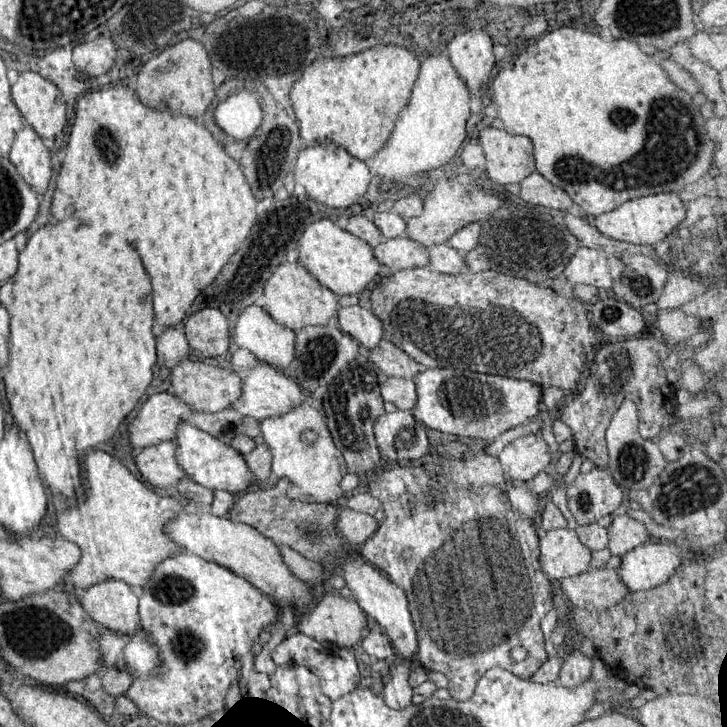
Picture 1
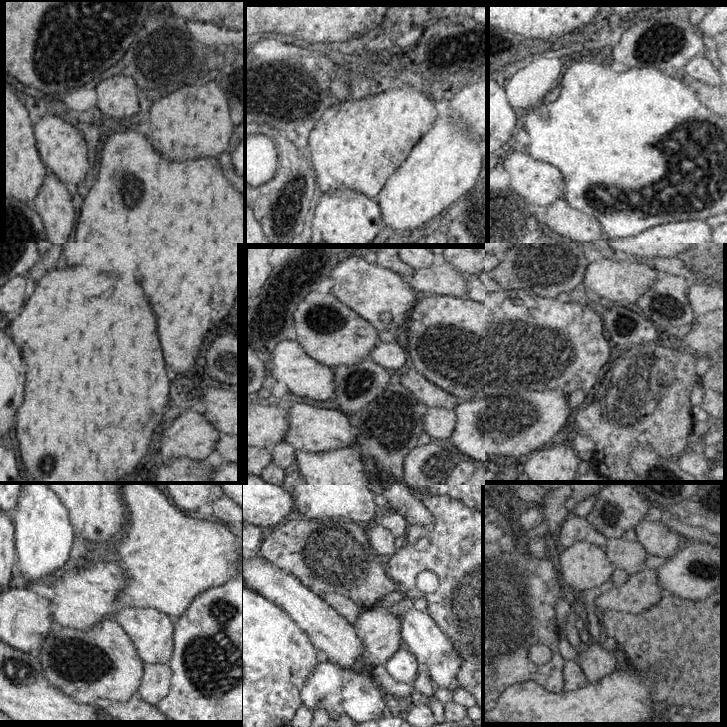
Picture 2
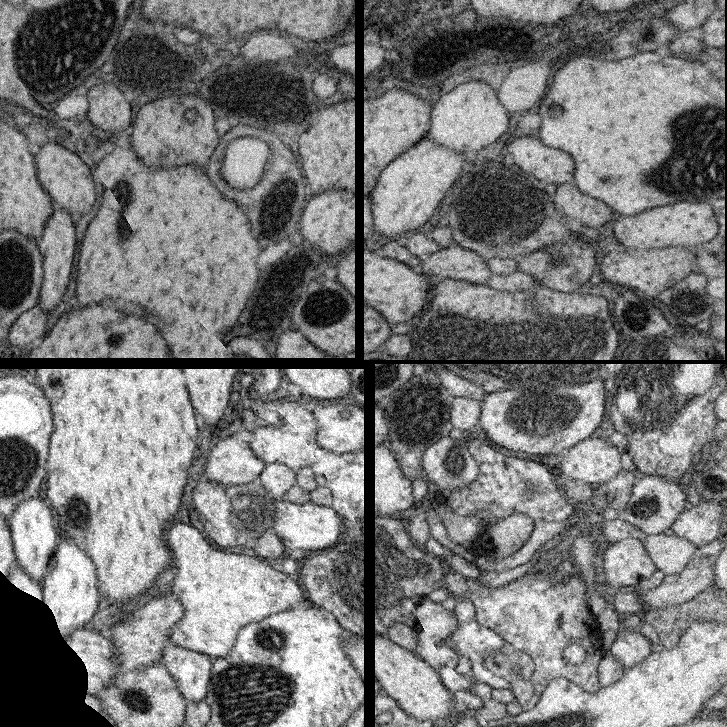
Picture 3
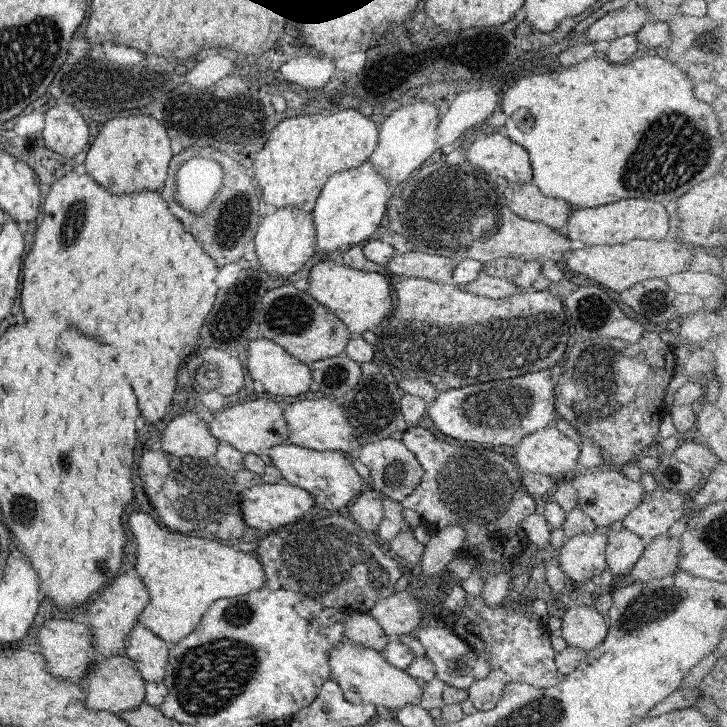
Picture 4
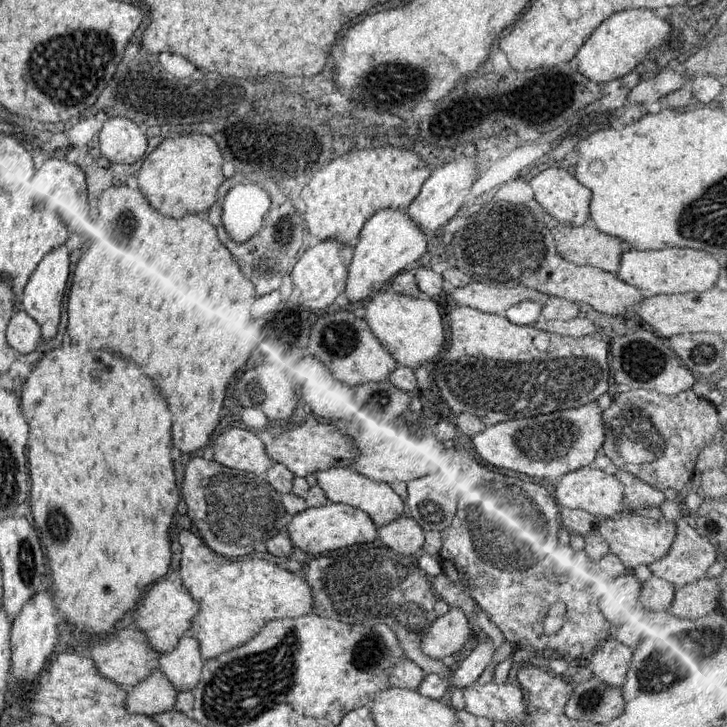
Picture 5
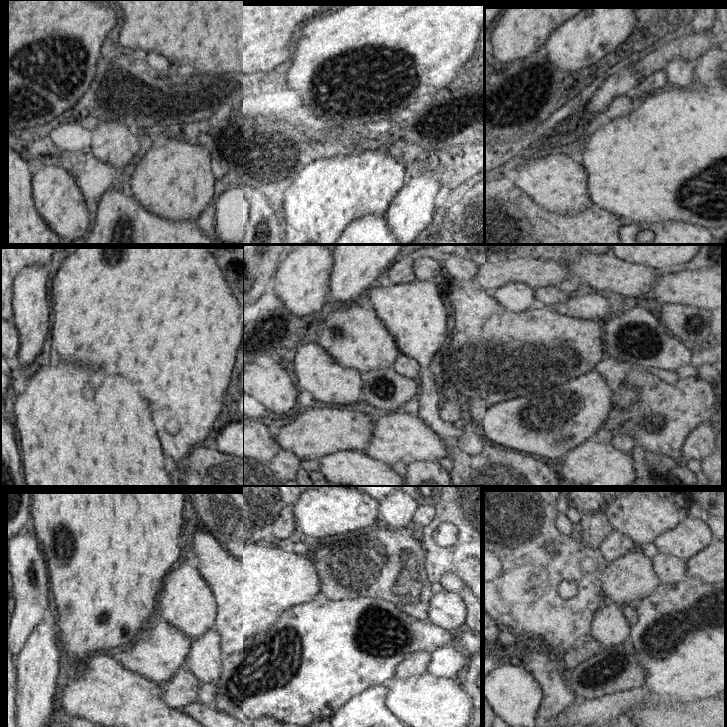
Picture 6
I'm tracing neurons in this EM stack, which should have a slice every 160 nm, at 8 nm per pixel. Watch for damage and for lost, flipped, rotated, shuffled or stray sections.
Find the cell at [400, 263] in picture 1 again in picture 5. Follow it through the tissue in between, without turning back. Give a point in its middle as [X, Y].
[497, 299]

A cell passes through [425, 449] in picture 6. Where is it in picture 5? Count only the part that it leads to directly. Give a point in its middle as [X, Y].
[382, 455]

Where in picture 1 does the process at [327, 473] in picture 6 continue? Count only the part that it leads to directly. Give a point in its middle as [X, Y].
[310, 473]

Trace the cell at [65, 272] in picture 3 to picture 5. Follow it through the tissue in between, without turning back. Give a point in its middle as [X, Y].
[42, 299]

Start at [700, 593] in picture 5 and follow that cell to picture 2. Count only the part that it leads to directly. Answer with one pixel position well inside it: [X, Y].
[641, 591]

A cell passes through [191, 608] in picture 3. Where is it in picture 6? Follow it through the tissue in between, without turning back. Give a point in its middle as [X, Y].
[245, 590]

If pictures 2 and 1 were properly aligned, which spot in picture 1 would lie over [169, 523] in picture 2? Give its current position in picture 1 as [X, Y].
[145, 505]

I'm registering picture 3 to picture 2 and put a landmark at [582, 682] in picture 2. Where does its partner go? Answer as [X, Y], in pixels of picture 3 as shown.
[619, 680]

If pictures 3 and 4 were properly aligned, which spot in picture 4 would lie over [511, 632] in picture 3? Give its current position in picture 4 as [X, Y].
[460, 629]

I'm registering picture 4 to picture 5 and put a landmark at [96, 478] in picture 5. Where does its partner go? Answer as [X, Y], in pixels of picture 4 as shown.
[59, 476]

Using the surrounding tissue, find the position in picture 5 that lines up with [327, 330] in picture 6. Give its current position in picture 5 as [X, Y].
[332, 343]

